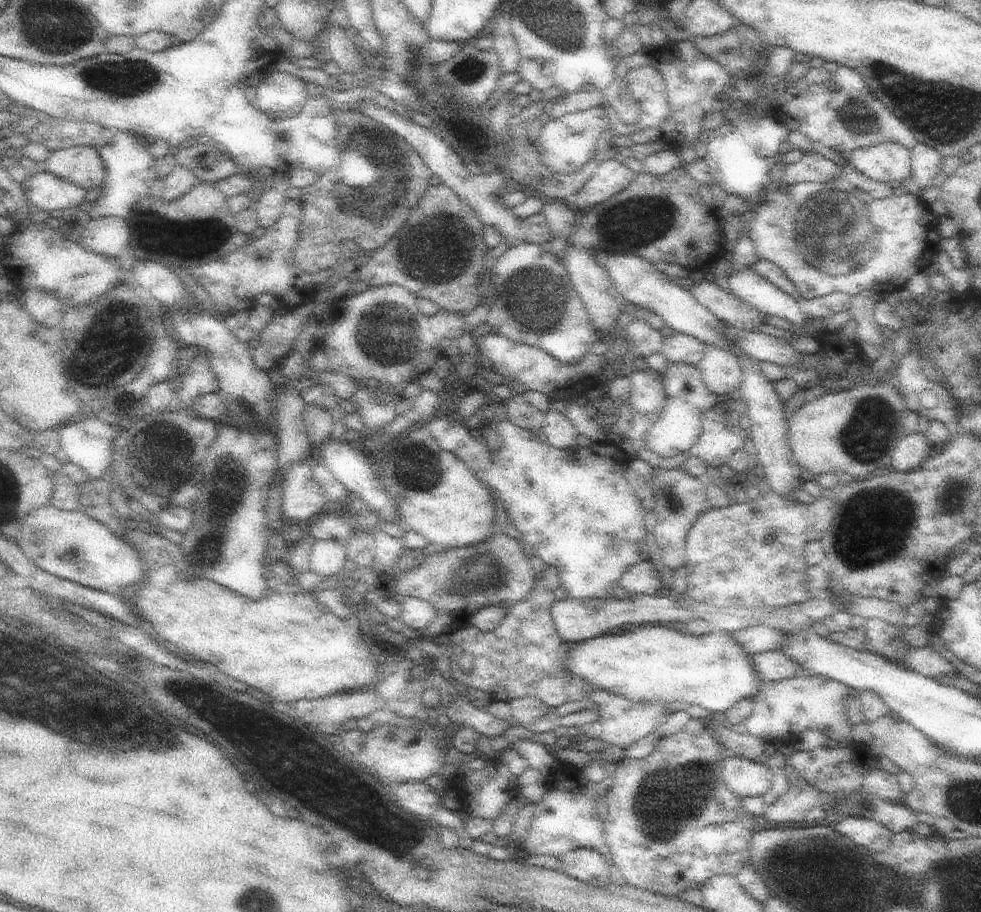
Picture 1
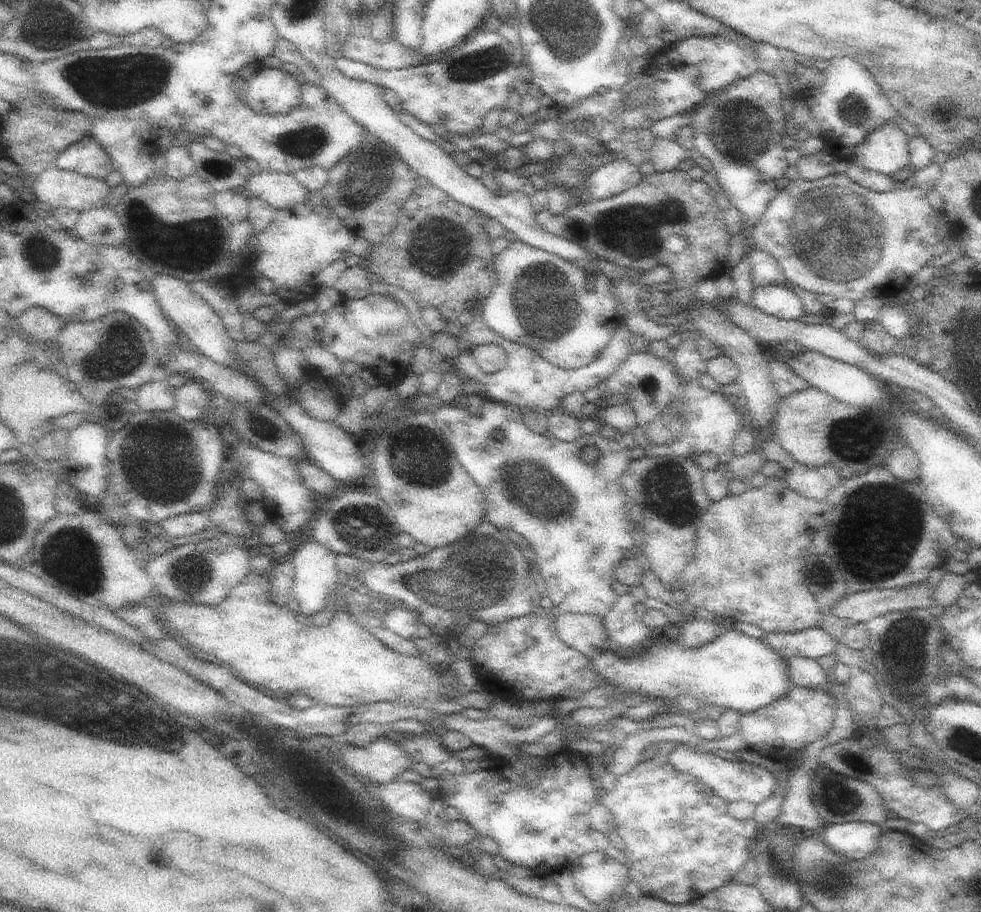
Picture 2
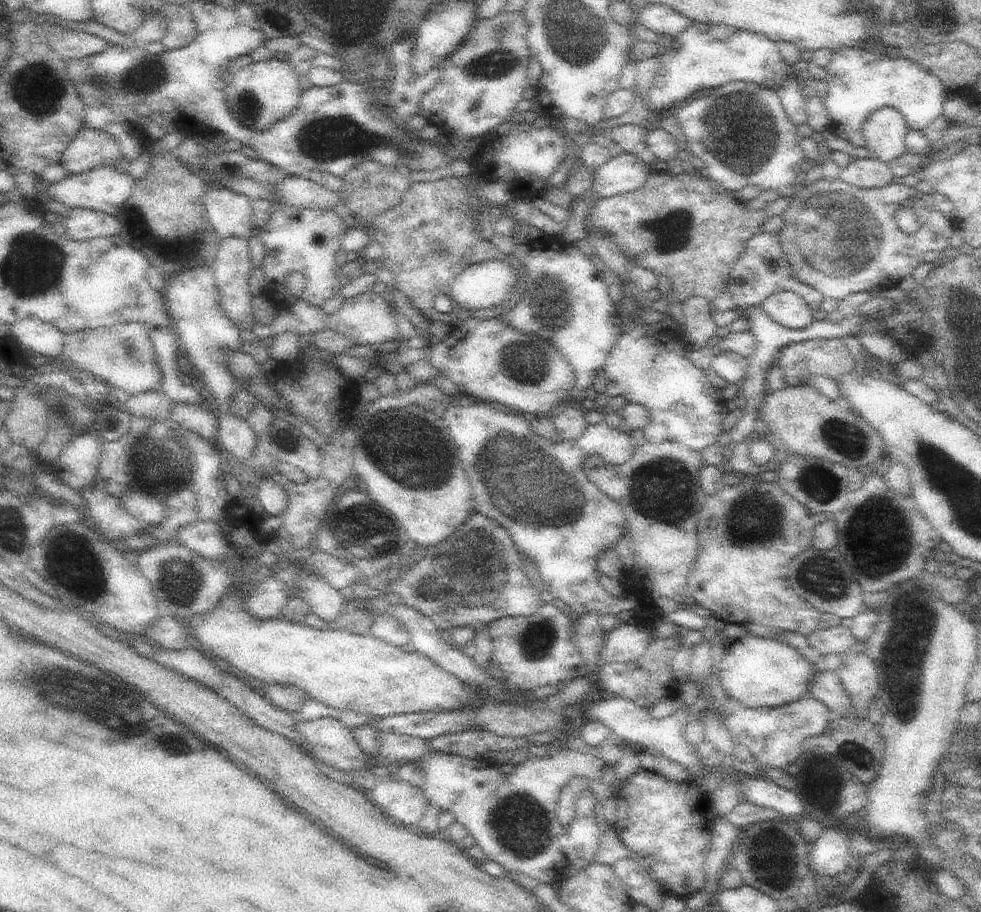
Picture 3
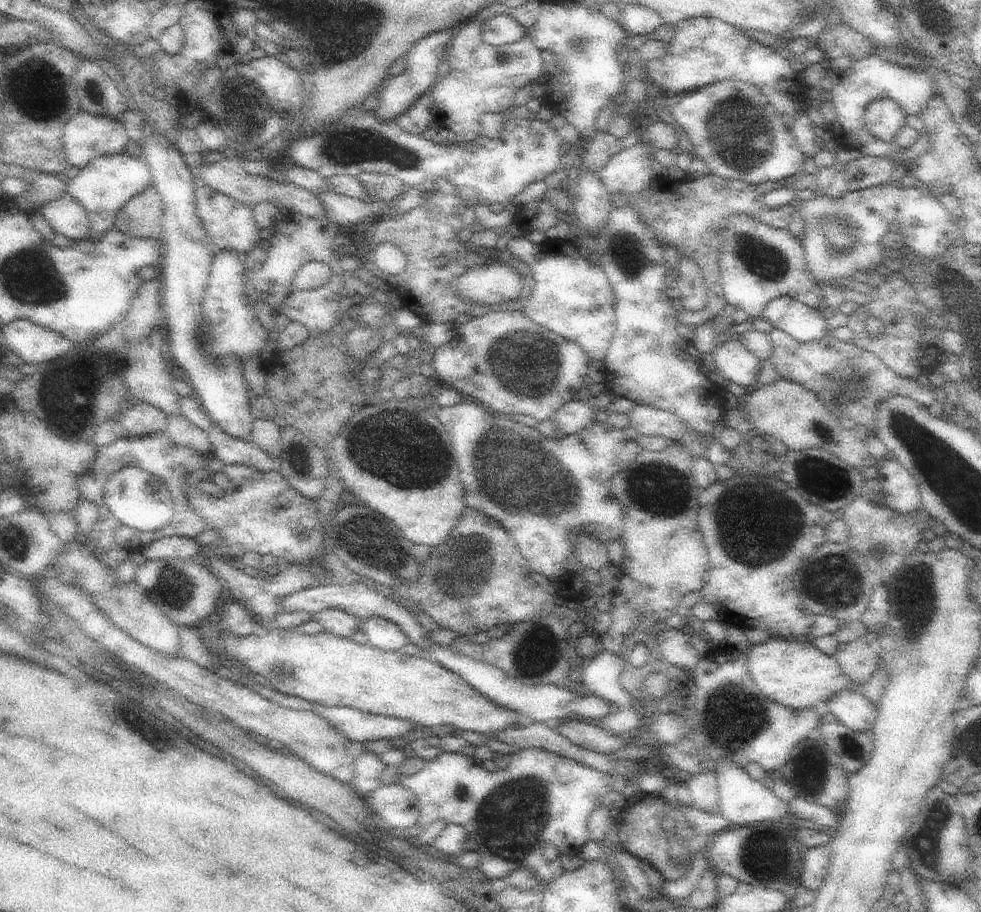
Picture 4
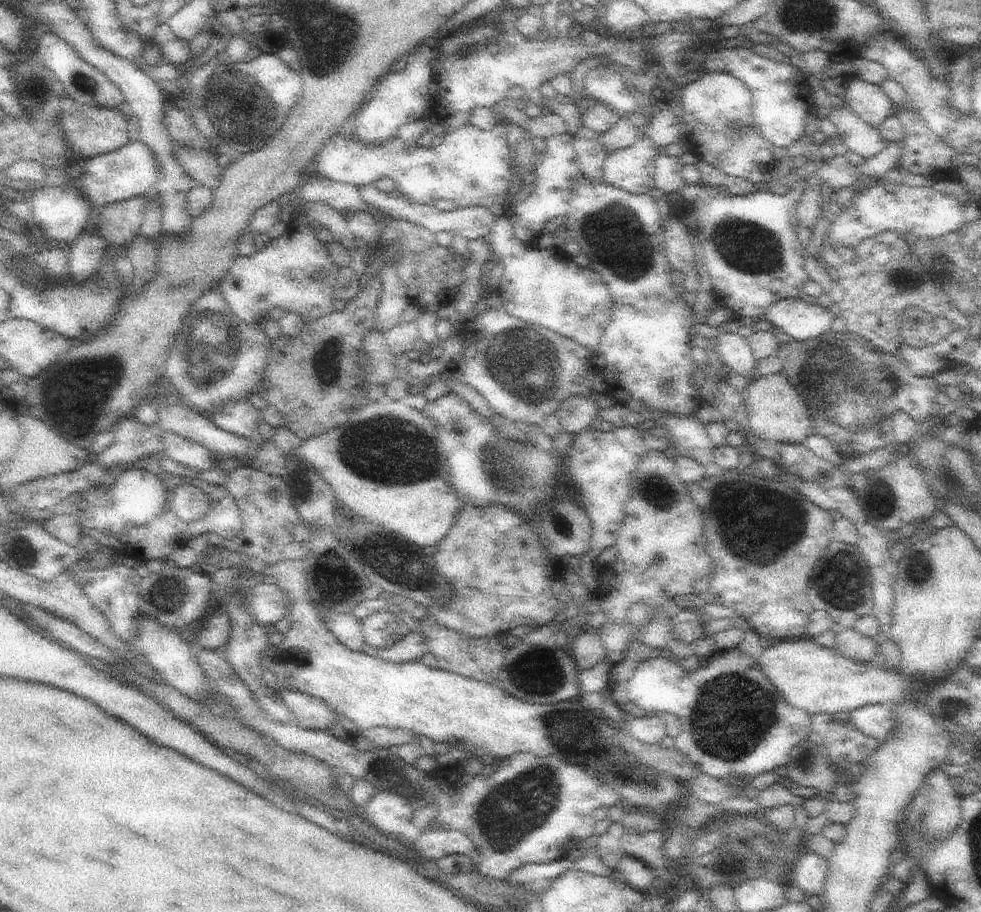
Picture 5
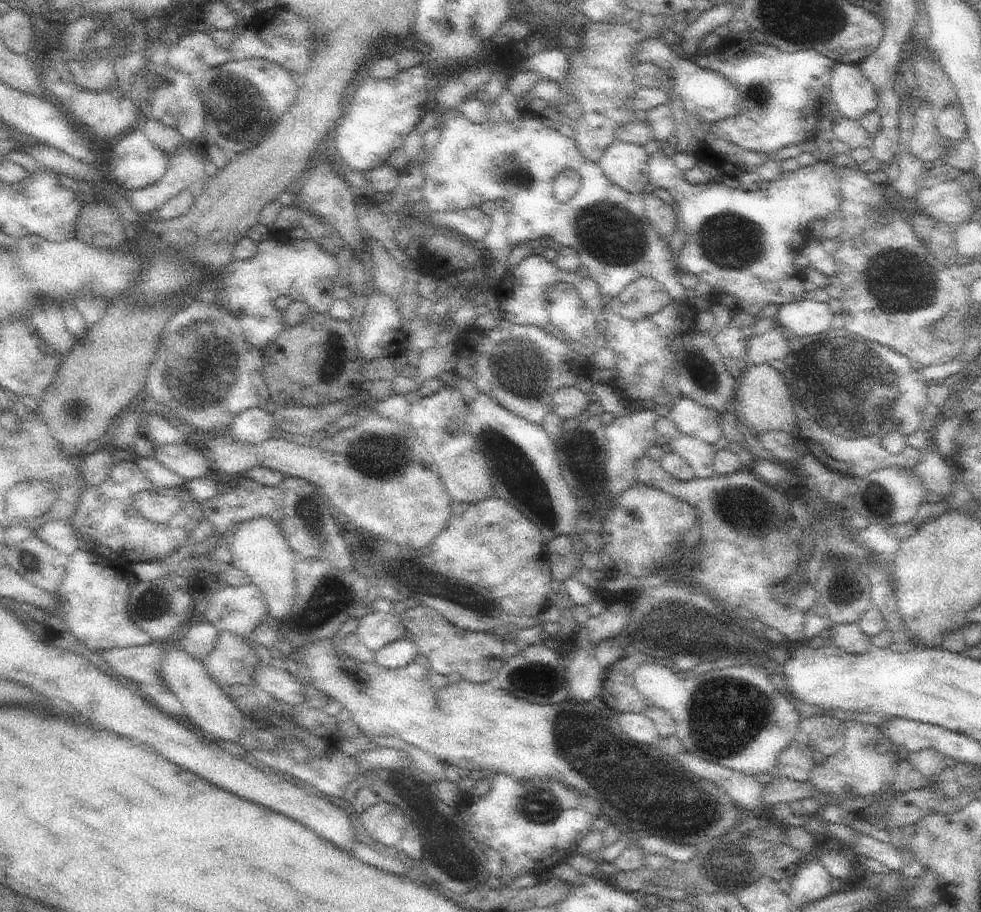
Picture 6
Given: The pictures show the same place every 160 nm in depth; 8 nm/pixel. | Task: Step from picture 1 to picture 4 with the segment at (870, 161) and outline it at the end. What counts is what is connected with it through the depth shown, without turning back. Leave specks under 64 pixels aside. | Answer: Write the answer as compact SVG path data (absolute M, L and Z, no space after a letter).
M878 98L870 100L864 118L866 130L876 138L884 142L896 143L899 132L906 123L905 112L902 108L890 100L890 98Z

